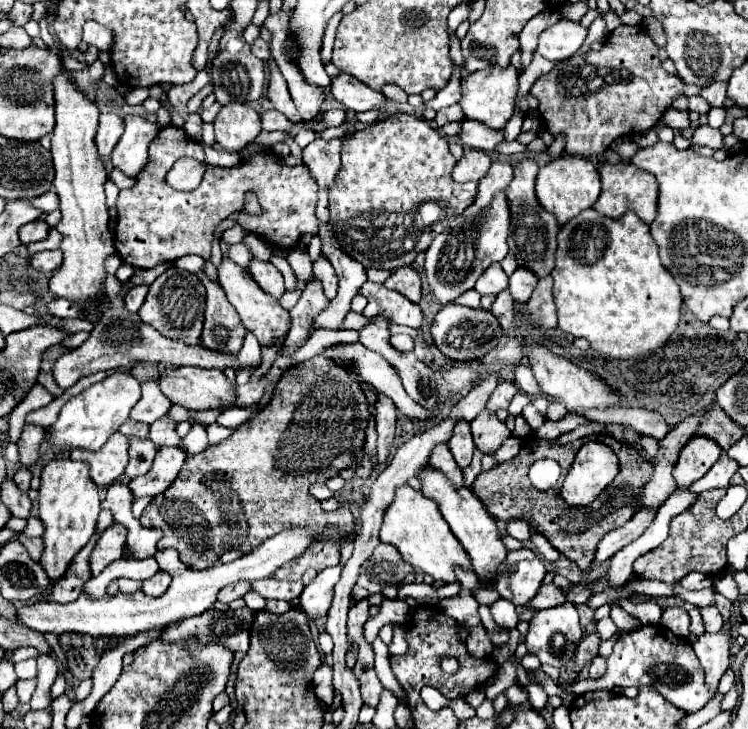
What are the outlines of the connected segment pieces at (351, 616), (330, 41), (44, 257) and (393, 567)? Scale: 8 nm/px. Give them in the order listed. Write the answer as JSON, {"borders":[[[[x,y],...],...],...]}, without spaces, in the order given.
{"borders":[[[[358,603],[358,605],[354,605],[352,609],[350,609],[350,613],[348,613],[348,623],[366,623],[366,619],[368,619],[368,609],[370,609],[370,603],[368,603],[368,607],[366,607],[366,603]]],[[[338,12],[330,18],[326,26],[321,49],[321,57],[324,63],[331,60],[336,31],[341,19],[342,13]]],[[[56,249],[56,251],[40,251],[32,257],[32,267],[36,271],[42,271],[42,273],[50,273],[50,271],[56,271],[62,263],[62,251]]],[[[380,543],[370,559],[362,563],[352,595],[360,601],[372,593],[380,593],[384,585],[396,585],[408,573],[412,573],[412,567],[398,555],[398,549],[390,547],[390,543]]]]}

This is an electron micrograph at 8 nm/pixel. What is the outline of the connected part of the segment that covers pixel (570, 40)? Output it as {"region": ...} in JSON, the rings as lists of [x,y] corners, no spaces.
{"region":[[[560,19],[546,31],[542,31],[538,41],[538,53],[550,61],[562,61],[572,57],[584,43],[588,29],[580,23]]]}

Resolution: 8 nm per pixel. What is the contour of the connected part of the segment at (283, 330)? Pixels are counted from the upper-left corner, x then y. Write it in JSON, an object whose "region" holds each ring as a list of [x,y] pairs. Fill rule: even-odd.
{"region":[[[228,257],[222,259],[220,267],[218,267],[218,281],[220,287],[226,291],[228,301],[234,305],[234,309],[240,315],[242,325],[256,335],[258,343],[262,347],[270,347],[270,345],[280,345],[284,341],[284,337],[290,331],[290,315],[286,309],[282,309],[282,305],[278,303],[278,299],[266,295],[264,291],[260,291],[260,287],[254,283],[254,279],[250,277],[250,273],[244,273],[240,265],[232,263]]]}

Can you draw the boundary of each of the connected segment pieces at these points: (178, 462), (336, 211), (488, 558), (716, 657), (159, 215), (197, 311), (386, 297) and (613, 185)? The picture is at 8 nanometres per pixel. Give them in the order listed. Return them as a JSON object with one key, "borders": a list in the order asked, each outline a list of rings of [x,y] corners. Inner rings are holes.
{"borders":[[[[160,447],[156,453],[156,459],[152,463],[152,469],[128,483],[128,489],[134,499],[140,497],[156,497],[158,493],[166,491],[170,483],[176,479],[178,471],[182,469],[186,459],[186,453],[182,453],[178,447]]],[[[396,113],[388,119],[376,121],[362,131],[356,131],[350,141],[342,143],[342,167],[334,187],[328,193],[330,219],[336,221],[336,235],[342,249],[350,257],[360,261],[366,269],[376,267],[394,271],[398,267],[414,263],[416,255],[420,251],[426,251],[434,237],[448,227],[450,219],[458,217],[476,197],[478,183],[472,181],[462,185],[452,181],[450,171],[454,163],[456,159],[448,149],[448,141],[434,127],[430,127],[428,121],[416,115]],[[426,201],[436,201],[442,209],[438,221],[434,221],[432,225],[424,225],[424,221],[420,219],[420,207]]],[[[426,467],[422,471],[420,479],[422,479],[422,493],[428,499],[438,503],[438,509],[440,509],[442,517],[446,519],[446,523],[450,525],[452,533],[462,543],[466,553],[470,555],[476,575],[482,577],[482,587],[484,589],[494,589],[494,583],[490,583],[490,575],[494,575],[494,567],[498,567],[498,563],[502,563],[502,559],[506,559],[508,549],[502,543],[502,537],[498,533],[498,527],[496,527],[494,519],[490,519],[490,515],[484,511],[482,501],[468,487],[452,485],[440,471],[434,471],[432,467]]],[[[720,629],[718,633],[704,633],[696,641],[692,641],[692,647],[704,667],[712,695],[716,695],[718,681],[730,665],[730,641],[732,641],[732,629]]],[[[174,125],[160,127],[158,135],[150,143],[148,163],[134,177],[134,181],[136,181],[134,187],[122,189],[120,195],[118,195],[118,201],[116,201],[118,219],[116,219],[116,229],[114,229],[114,245],[116,245],[116,251],[118,251],[118,255],[122,257],[124,263],[130,263],[130,265],[140,267],[140,269],[152,269],[158,263],[176,261],[176,259],[180,259],[184,255],[190,255],[190,253],[208,259],[210,257],[210,243],[214,239],[216,225],[222,219],[230,217],[234,211],[242,209],[246,191],[254,191],[258,195],[260,205],[262,205],[262,215],[260,217],[246,217],[244,215],[244,229],[246,231],[258,233],[268,243],[274,243],[280,249],[294,247],[302,233],[316,233],[318,231],[318,219],[316,219],[316,201],[318,201],[316,193],[318,193],[318,187],[316,187],[316,181],[312,179],[306,165],[284,167],[274,153],[260,153],[260,155],[252,157],[250,161],[246,161],[242,165],[236,165],[236,167],[230,167],[230,169],[214,167],[214,165],[206,163],[204,147],[200,143],[196,143],[194,139],[190,139],[184,129],[174,127]],[[180,157],[194,157],[194,159],[198,159],[200,163],[206,165],[206,173],[204,173],[204,179],[202,179],[200,187],[190,191],[190,193],[176,191],[166,183],[166,173],[176,163],[176,159],[180,159]]],[[[170,269],[164,271],[152,285],[146,295],[146,301],[142,303],[138,315],[144,323],[152,325],[158,333],[166,335],[168,339],[178,339],[188,345],[196,345],[202,321],[204,321],[204,307],[206,307],[206,287],[204,283],[188,271],[182,269]]],[[[366,281],[362,285],[362,291],[358,291],[358,295],[364,295],[368,299],[368,317],[386,315],[398,325],[408,325],[414,329],[422,327],[422,321],[424,321],[422,309],[410,299],[406,299],[402,293],[390,291],[384,285]]],[[[606,163],[600,167],[600,179],[602,179],[602,193],[598,201],[594,203],[594,209],[610,219],[622,217],[626,211],[634,211],[644,223],[652,223],[656,219],[656,199],[658,199],[658,183],[654,175],[640,171],[638,167],[630,167],[630,163]]]]}

